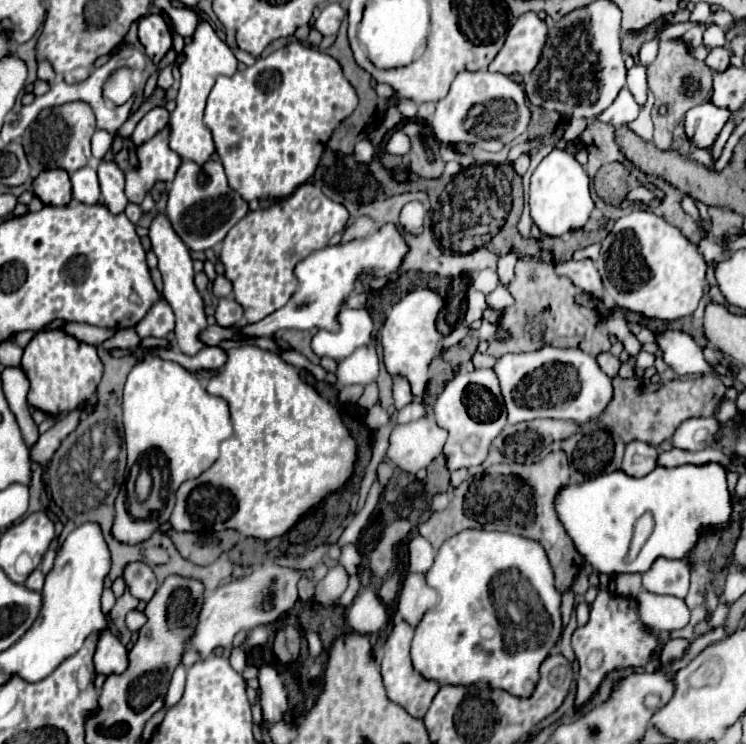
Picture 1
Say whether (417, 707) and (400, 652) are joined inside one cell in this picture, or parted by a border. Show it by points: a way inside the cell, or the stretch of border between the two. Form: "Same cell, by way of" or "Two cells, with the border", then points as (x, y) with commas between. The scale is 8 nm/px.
Same cell, by way of (400, 681)

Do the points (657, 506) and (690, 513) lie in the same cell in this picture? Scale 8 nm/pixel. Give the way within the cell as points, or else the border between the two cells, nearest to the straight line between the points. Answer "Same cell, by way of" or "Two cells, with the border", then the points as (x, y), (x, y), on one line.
Same cell, by way of (676, 499)

